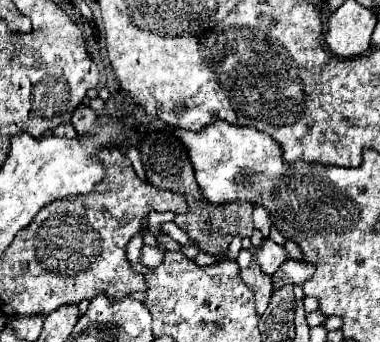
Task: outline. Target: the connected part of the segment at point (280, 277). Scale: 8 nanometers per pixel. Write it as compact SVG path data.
M287 260L275 274L273 274L273 280L275 284L283 286L283 284L304 284L315 272L313 270L315 266L309 266L309 264L301 264L297 260Z

